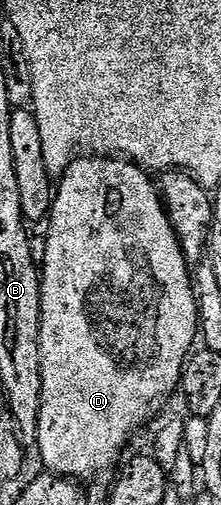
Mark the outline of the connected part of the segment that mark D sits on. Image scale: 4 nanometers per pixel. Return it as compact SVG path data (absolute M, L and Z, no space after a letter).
M85 155L77 157L68 164L68 170L64 172L64 176L59 178L58 188L55 190L52 199L52 212L48 214L46 228L48 228L48 238L44 241L44 261L42 257L42 280L40 282L40 358L42 359L42 411L38 419L38 431L36 432L35 448L40 449L40 461L44 464L43 468L47 472L55 473L58 477L66 477L77 483L85 483L84 481L96 481L99 477L104 477L108 472L111 474L117 468L118 462L121 460L120 452L124 449L124 444L132 437L132 432L143 423L147 417L152 417L156 413L156 408L167 399L173 392L177 392L180 384L180 376L184 373L185 364L193 352L194 346L198 341L198 330L200 328L200 320L198 319L198 307L196 306L196 290L194 288L194 277L190 272L190 263L184 258L182 247L178 243L178 235L174 231L174 227L170 223L168 213L164 209L164 199L160 196L160 190L155 180L151 181L149 174L145 172L141 166L135 161L121 159L116 155Z

